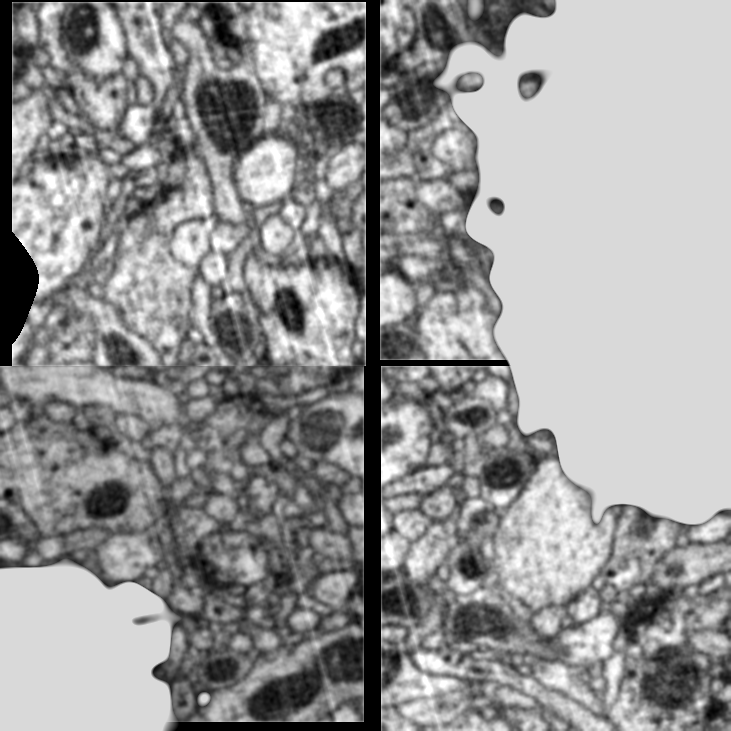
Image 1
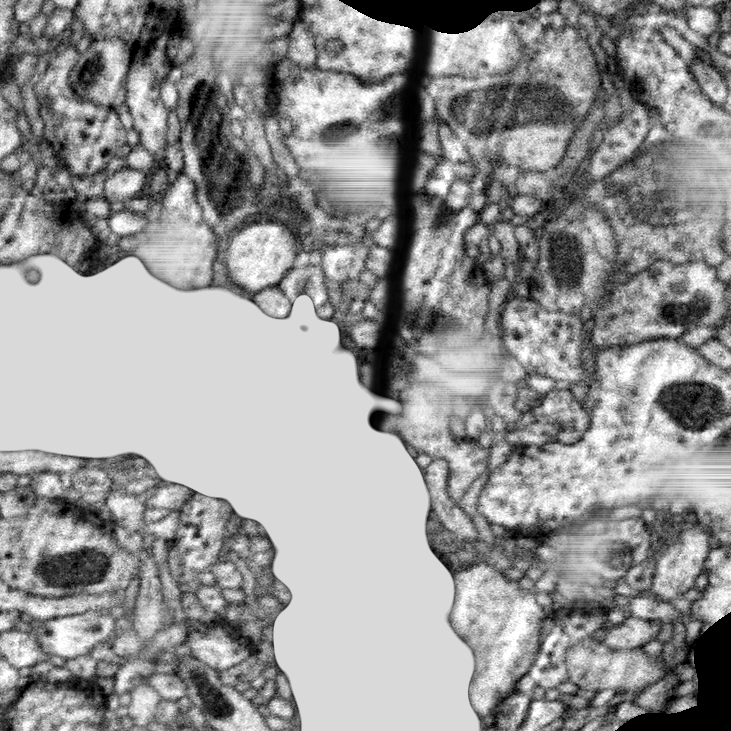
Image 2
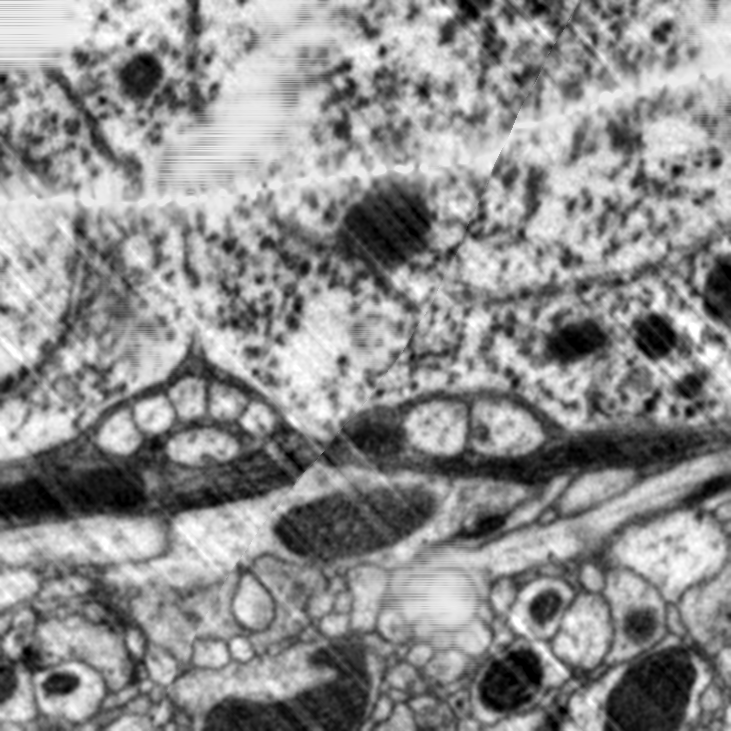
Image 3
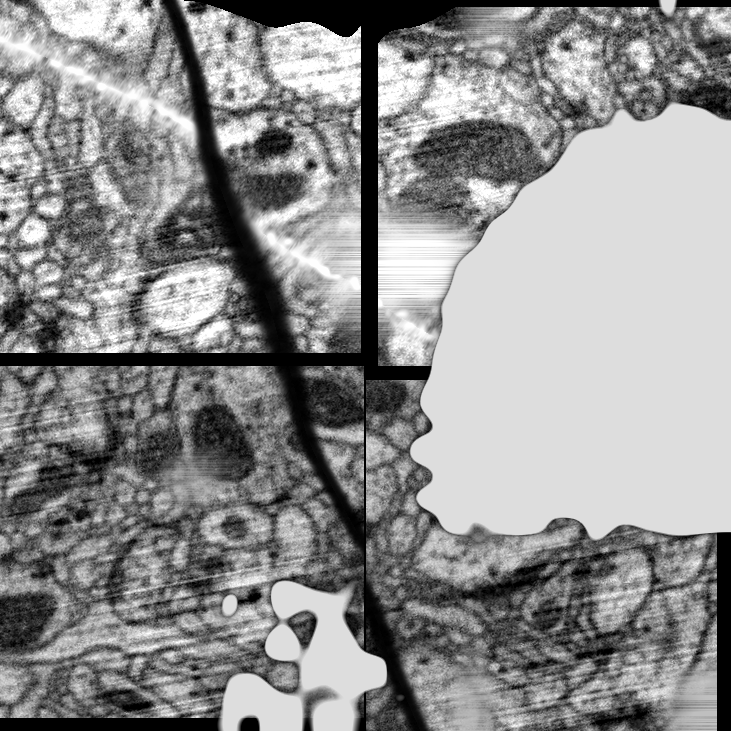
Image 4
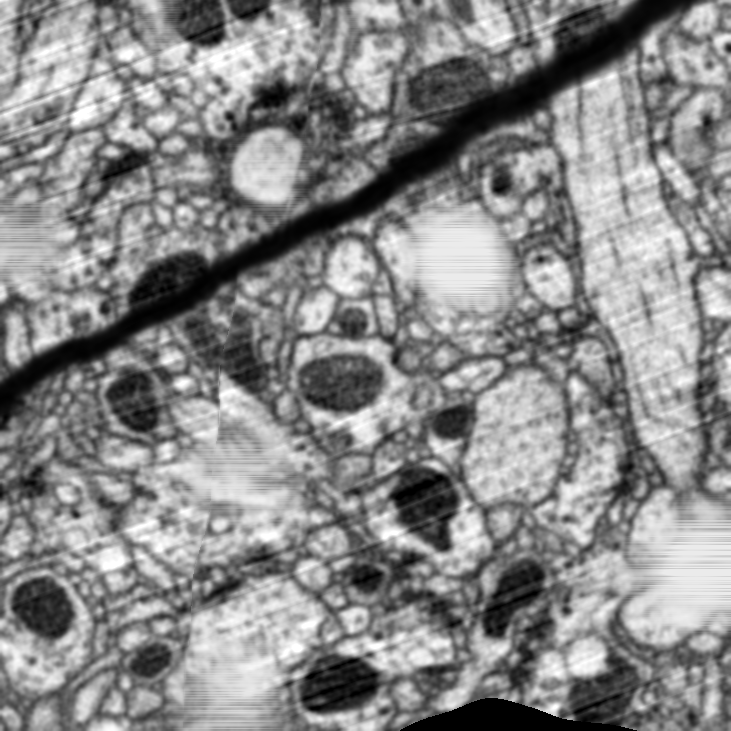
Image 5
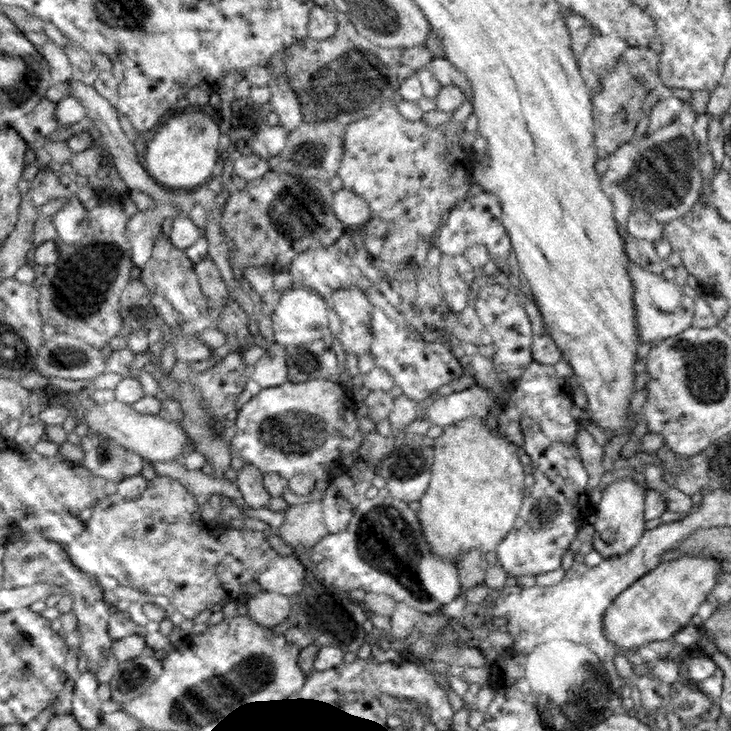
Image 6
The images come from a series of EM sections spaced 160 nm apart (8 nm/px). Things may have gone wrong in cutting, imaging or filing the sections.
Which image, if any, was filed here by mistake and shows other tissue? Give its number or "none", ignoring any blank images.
3

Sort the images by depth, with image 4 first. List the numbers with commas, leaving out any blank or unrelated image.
4, 2, 1, 6, 5

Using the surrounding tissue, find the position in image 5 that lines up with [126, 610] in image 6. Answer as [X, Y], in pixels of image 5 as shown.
[150, 586]

